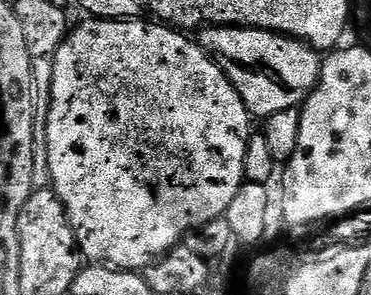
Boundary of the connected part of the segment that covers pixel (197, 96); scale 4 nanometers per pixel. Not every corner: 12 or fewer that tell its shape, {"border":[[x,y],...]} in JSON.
{"border":[[169,24],[55,52],[50,185],[149,269],[225,214],[252,115]]}

